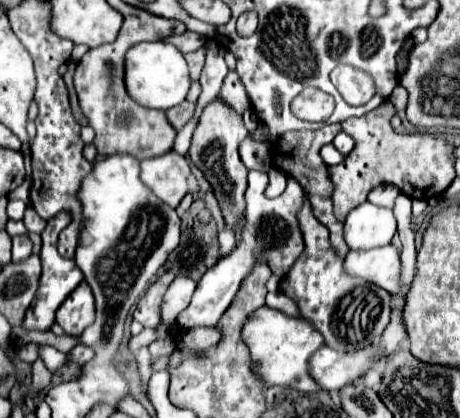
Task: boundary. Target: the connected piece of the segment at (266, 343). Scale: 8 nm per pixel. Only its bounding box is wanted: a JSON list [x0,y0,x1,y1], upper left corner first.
[242,307,324,393]

